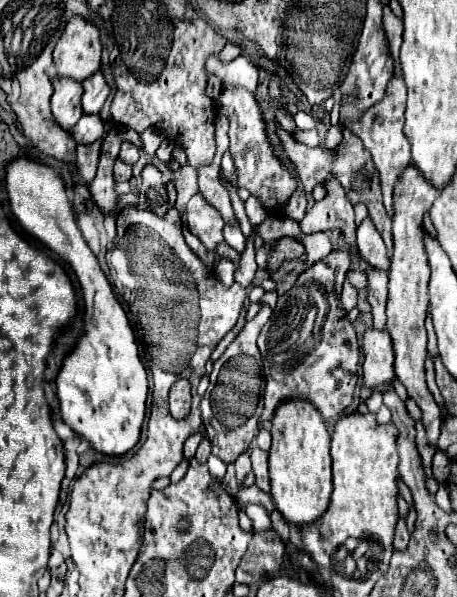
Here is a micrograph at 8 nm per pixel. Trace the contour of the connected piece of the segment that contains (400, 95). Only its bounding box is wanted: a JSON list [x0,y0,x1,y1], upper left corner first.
[343,76,411,214]

